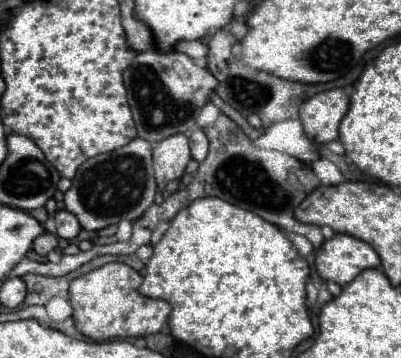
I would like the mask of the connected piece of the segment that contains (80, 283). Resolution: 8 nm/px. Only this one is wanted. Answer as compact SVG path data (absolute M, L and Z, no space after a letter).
M121 262L105 264L89 274L71 280L69 294L77 330L94 341L108 341L129 336L139 338L159 332L171 314L171 306L165 300L153 300L141 296L137 292L141 282L143 282L141 274Z

